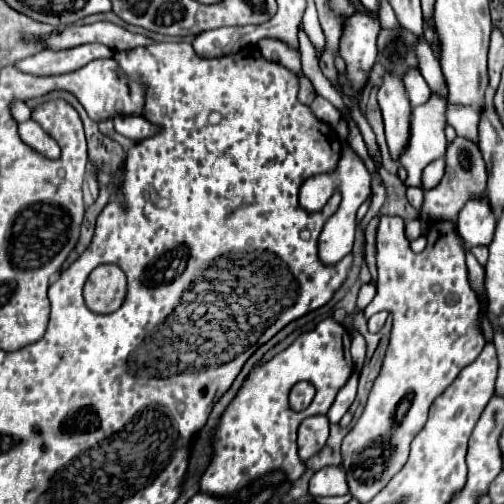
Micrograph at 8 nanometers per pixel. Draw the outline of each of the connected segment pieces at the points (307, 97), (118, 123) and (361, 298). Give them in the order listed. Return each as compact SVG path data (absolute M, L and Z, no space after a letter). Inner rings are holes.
M301 76L301 92L299 92L299 100L301 100L305 106L309 106L309 104L313 102L313 98L315 98L315 92L313 92L313 88L311 88L311 82L309 82L307 78Z
M115 116L113 126L119 134L133 138L133 140L143 140L143 138L153 136L157 132L157 128L141 116Z
M371 282L363 284L358 293L356 310L363 311L369 302L373 300L373 296L375 296L375 284L371 284Z

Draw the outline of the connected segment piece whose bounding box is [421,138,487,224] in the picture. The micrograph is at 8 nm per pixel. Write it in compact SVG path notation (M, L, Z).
M455 138L455 142L449 146L445 158L447 158L445 176L443 176L443 180L441 180L441 184L437 188L425 192L421 218L427 220L427 222L447 220L447 222L455 224L457 216L459 216L461 208L467 204L467 200L485 194L487 170L485 170L483 158L481 158L481 150L475 144L471 144L469 140L463 140L463 138Z

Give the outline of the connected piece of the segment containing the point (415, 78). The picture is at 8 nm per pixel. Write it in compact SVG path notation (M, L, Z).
M409 72L409 76L403 78L403 82L405 82L405 90L407 90L407 96L409 96L409 100L411 100L413 106L423 104L423 102L429 100L431 88L423 80L421 72Z

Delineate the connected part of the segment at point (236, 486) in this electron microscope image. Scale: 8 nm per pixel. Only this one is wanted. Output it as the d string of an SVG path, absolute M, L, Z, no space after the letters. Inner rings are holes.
M327 318L327 324L319 324L315 330L305 332L267 364L255 366L217 426L215 454L201 480L201 490L215 496L229 496L271 470L285 470L289 480L299 478L305 466L297 454L297 428L307 416L325 414L339 388L351 376L353 362L349 346L351 334L347 328L335 318ZM301 380L311 382L317 394L309 408L293 412L289 406L289 390Z

